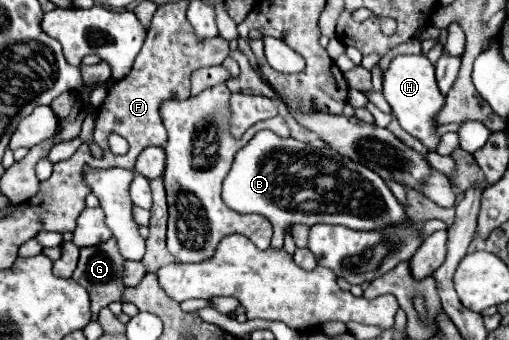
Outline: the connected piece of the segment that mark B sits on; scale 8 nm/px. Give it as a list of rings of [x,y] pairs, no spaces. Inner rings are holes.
[[[260,131],[236,153],[234,165],[224,179],[224,203],[236,213],[260,213],[272,227],[272,249],[284,243],[284,227],[304,223],[336,223],[350,229],[382,229],[386,225],[408,221],[406,211],[386,187],[386,183],[368,167],[350,161],[330,149],[314,149],[292,137],[282,139],[272,131]]]

